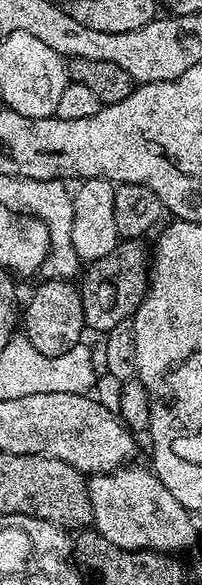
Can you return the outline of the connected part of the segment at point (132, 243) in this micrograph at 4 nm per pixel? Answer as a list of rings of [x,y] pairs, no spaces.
[[[120,240],[114,252],[102,256],[96,262],[87,263],[78,285],[82,296],[84,324],[89,331],[107,332],[118,324],[128,322],[144,303],[150,281],[150,250],[144,244],[140,240]]]

